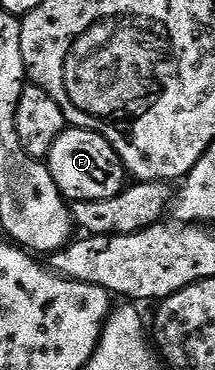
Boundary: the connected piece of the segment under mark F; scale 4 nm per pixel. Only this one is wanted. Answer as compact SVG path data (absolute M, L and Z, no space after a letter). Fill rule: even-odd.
M70 126L52 144L52 152L44 159L52 172L52 180L56 180L56 188L71 203L84 200L108 200L115 198L128 185L128 175L122 165L120 156L100 136L91 130L81 130L79 126Z

